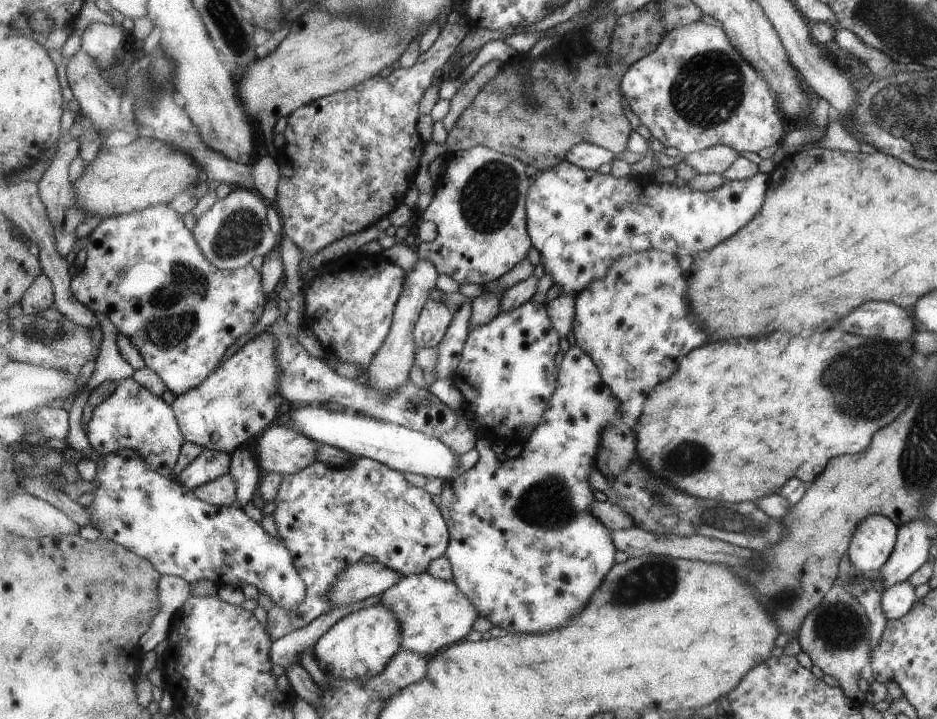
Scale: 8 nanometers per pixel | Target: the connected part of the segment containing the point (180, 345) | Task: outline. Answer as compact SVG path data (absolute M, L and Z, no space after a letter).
M159 203L148 206L146 209L140 211L113 215L101 221L87 238L89 243L83 246L87 254L85 265L72 278L74 295L81 303L88 306L96 314L107 314L120 332L132 343L132 346L137 348L145 364L158 374L167 388L169 388L176 397L201 386L205 380L209 378L209 375L214 373L220 366L221 358L225 356L225 352L229 350L229 346L231 346L233 342L237 342L239 336L243 336L248 330L251 330L251 328L257 324L257 320L263 316L265 308L267 308L269 298L264 291L262 272L259 272L257 268L253 268L250 263L238 269L217 268L207 256L205 256L204 250L201 250L194 232L191 232L191 230L185 226L185 220L183 220L182 214L173 208L172 203Z

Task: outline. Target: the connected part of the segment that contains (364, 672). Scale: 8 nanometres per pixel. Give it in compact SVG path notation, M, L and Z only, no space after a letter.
M381 604L360 609L337 621L314 646L318 661L323 670L342 679L370 679L384 672L389 661L402 649L402 632L400 622L392 610Z

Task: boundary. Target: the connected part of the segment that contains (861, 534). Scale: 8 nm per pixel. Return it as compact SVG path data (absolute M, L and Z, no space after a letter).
M883 515L865 517L850 539L851 566L864 574L877 573L894 549L898 526Z

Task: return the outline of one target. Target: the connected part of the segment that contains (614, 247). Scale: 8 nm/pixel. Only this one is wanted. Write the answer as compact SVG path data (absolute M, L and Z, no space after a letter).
M569 160L560 162L557 167L547 169L544 171L537 170L532 178L532 185L528 192L528 229L529 234L532 236L532 243L534 247L539 251L541 256L541 262L545 268L545 274L552 276L554 284L559 285L561 293L571 293L577 298L579 293L583 293L593 281L599 281L605 275L608 274L609 269L612 268L613 263L621 257L629 256L647 249L659 249L674 255L689 254L695 256L697 253L702 253L716 246L719 246L723 241L727 241L734 234L737 234L744 226L748 225L749 221L753 220L753 217L761 210L761 206L764 205L767 189L771 179L771 173L759 173L757 176L747 180L734 180L727 181L722 187L710 190L702 191L695 190L691 185L674 186L672 183L657 183L653 181L649 176L646 177L633 177L628 174L624 177L615 177L610 174L603 175L596 171L590 171L578 167Z

